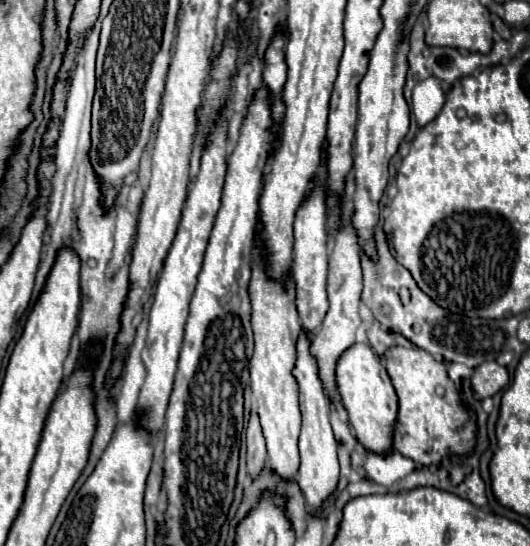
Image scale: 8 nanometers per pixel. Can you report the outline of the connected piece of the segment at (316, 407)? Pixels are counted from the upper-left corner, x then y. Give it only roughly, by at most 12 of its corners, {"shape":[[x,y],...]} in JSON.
{"shape":[[300,331],[294,379],[302,431],[298,485],[306,507],[336,489],[336,439],[328,399]]}

